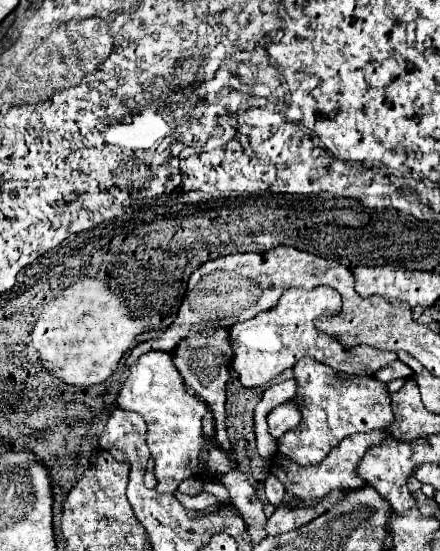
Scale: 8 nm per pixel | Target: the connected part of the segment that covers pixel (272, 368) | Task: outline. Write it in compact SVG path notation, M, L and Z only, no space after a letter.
M324 286L312 290L288 288L288 292L280 296L276 308L270 308L268 312L260 312L252 320L236 322L232 328L228 328L232 340L232 352L234 352L232 368L238 372L240 384L246 388L266 384L272 378L276 378L280 372L294 368L294 364L304 356L312 356L320 364L356 376L374 376L378 368L398 358L392 352L380 352L378 348L372 346L344 348L340 340L336 340L334 336L324 336L316 328L316 320L324 312L330 314L340 312L340 304L342 304L340 294L334 288L324 288Z

